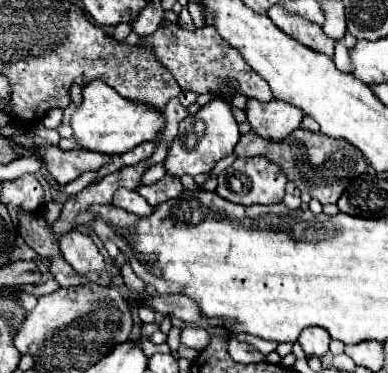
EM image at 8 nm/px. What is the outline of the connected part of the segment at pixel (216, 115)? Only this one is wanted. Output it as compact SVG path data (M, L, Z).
M213 98L209 104L201 106L201 110L193 116L187 116L179 124L179 144L171 144L167 158L165 158L165 168L173 176L197 176L211 172L217 160L229 156L239 140L239 128L235 122L235 116L231 112L231 106L223 98Z

